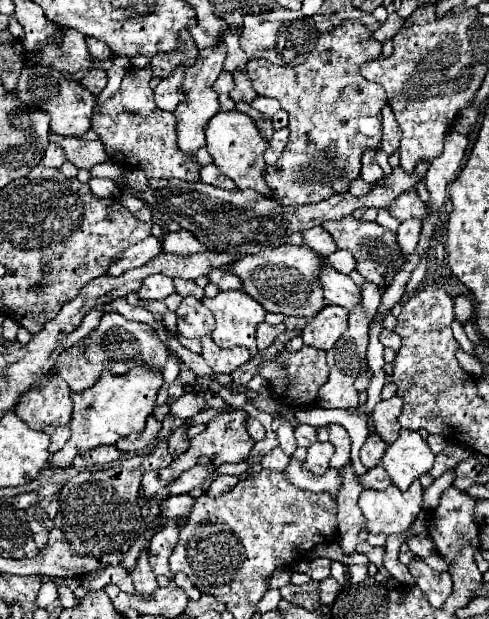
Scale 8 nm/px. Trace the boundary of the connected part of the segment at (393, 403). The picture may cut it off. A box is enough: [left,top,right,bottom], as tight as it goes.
[372,396,404,444]

